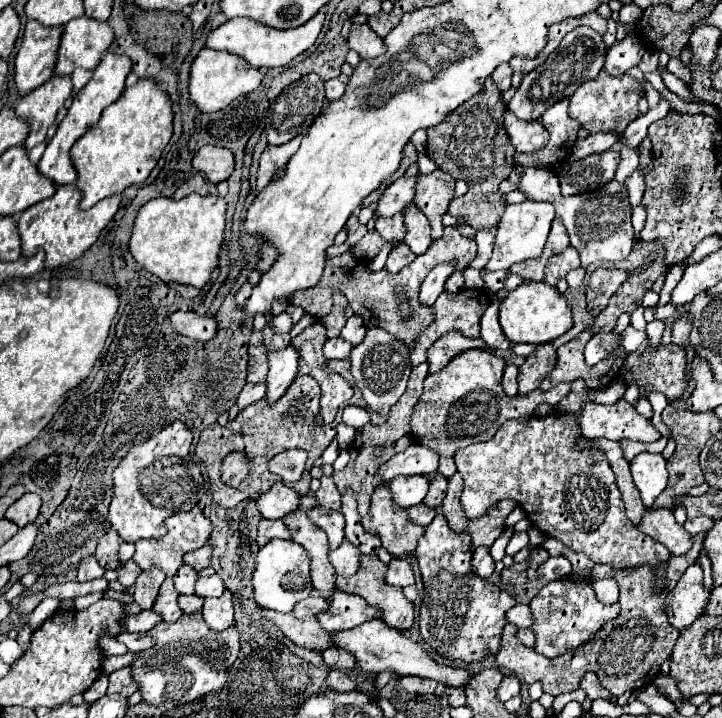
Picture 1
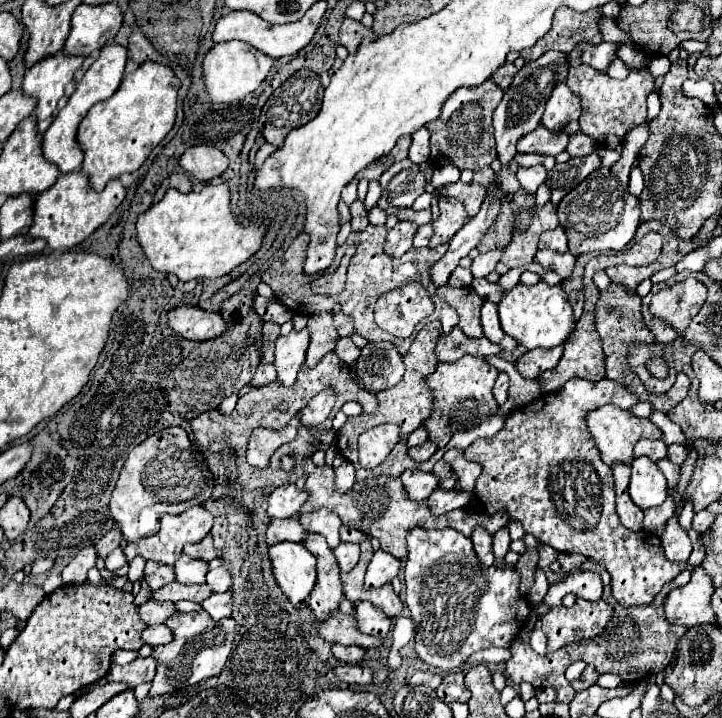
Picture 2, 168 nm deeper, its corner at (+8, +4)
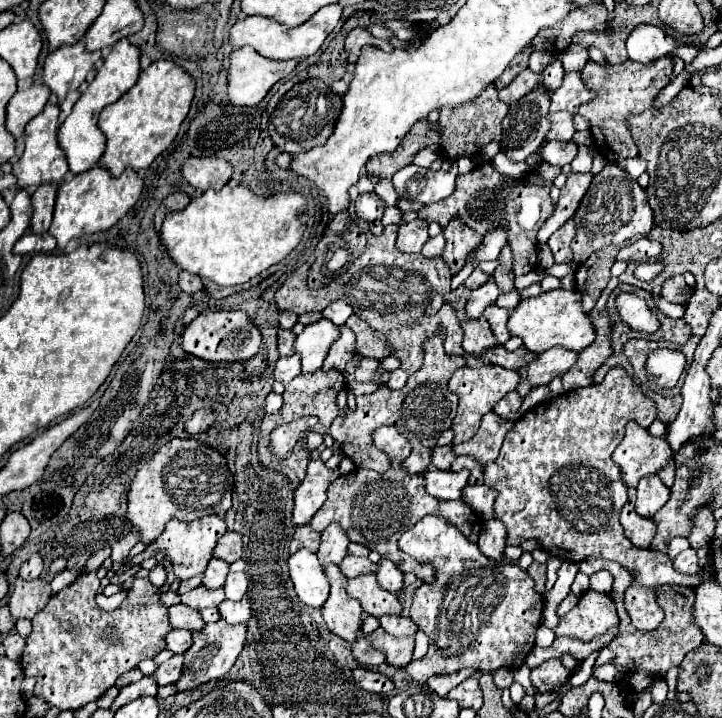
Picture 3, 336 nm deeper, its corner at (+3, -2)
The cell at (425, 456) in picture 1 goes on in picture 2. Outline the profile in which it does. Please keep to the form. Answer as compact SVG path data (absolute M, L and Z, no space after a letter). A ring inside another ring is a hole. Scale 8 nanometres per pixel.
M424 442L424 444L418 444L414 448L408 448L408 456L414 460L414 462L424 462L428 460L434 452L438 450L438 446L434 442Z

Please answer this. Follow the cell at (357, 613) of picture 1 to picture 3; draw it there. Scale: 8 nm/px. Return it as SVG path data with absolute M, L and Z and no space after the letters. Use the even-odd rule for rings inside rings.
M387 614L387 616L381 616L379 622L385 632L395 634L395 636L415 636L415 632L417 632L417 624L405 616Z

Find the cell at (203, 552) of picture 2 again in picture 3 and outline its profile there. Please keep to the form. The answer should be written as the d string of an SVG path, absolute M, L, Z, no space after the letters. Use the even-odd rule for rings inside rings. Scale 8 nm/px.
M229 532L223 538L219 538L213 556L217 556L217 558L221 558L221 560L225 560L225 562L231 564L231 562L235 562L235 560L241 558L241 548L243 548L241 534Z

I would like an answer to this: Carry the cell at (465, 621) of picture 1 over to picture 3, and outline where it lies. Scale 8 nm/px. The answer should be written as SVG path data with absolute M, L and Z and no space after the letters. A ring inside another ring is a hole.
M427 516L419 520L413 528L409 528L399 538L399 548L413 556L419 562L427 562L435 568L437 580L433 584L423 584L413 598L411 604L411 618L431 638L429 652L421 660L413 660L405 672L417 680L427 682L431 676L437 674L453 674L461 668L477 668L481 672L495 672L497 668L519 668L525 662L525 656L535 646L535 632L541 624L543 614L543 596L535 592L533 578L527 570L521 570L517 564L503 564L489 560L471 544L453 524L449 524L441 516Z

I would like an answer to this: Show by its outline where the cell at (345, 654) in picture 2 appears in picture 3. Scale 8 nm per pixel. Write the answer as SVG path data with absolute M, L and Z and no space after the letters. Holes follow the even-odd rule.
M359 636L355 640L353 656L367 668L375 668L375 666L381 666L385 662L385 654L381 650L377 650L375 646L371 646L363 636Z

